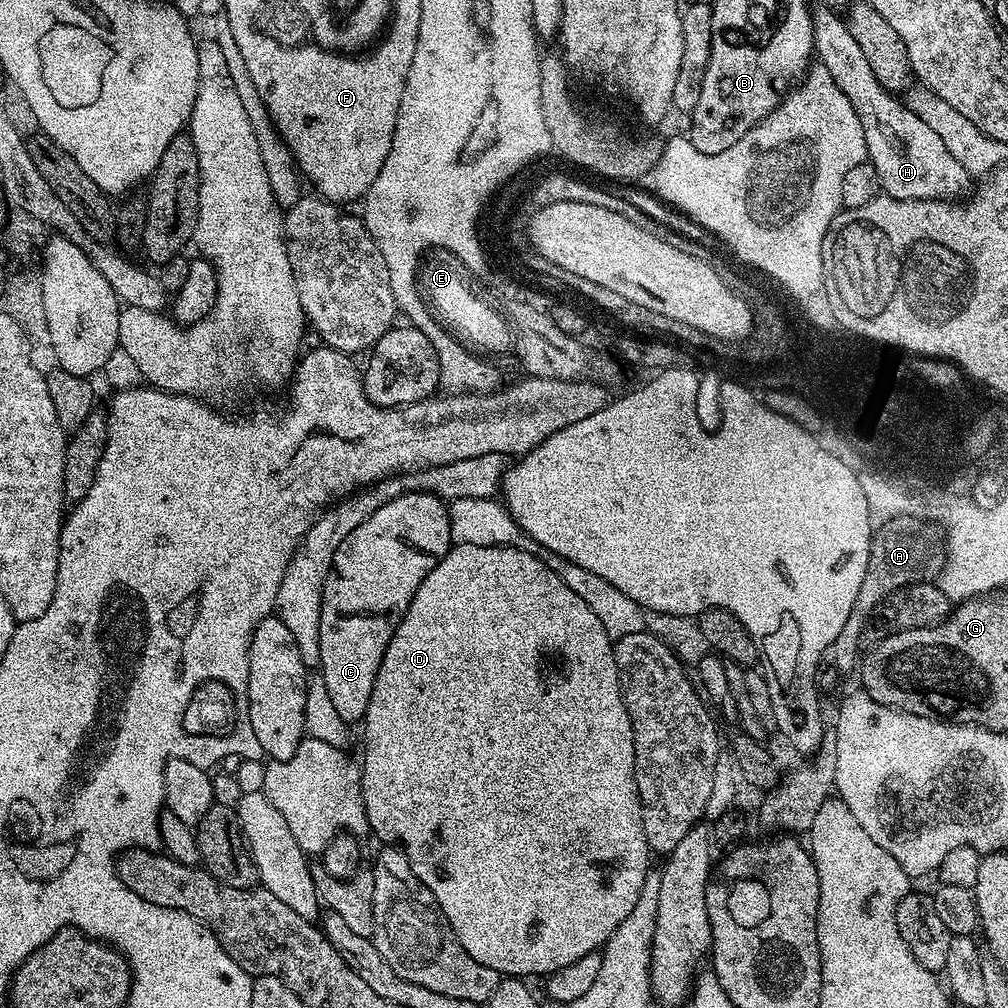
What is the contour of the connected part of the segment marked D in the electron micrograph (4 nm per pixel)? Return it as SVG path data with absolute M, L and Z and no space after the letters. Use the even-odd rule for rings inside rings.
M458 544L449 550L441 560L426 574L422 586L414 594L402 622L394 630L394 638L390 638L390 646L386 646L386 654L382 658L382 666L378 666L378 678L374 678L374 690L370 694L368 709L362 721L364 727L364 760L363 771L360 773L360 793L364 799L364 813L368 816L368 827L374 833L377 832L388 844L399 846L404 855L408 857L408 866L414 875L425 884L434 894L436 905L440 907L440 913L452 927L452 932L458 938L462 950L474 958L474 962L482 962L482 966L490 966L490 970L500 973L504 978L544 978L549 974L562 970L564 966L570 966L586 954L600 950L608 939L618 930L618 926L632 911L638 902L638 896L642 893L643 882L650 871L648 856L650 849L646 842L646 834L642 826L642 806L638 794L638 782L636 781L636 755L634 754L634 730L630 722L630 714L626 710L626 702L620 685L618 666L614 662L614 641L606 634L602 622L598 622L598 614L544 565L539 556L531 556L529 552L522 552L518 548L491 548L490 546L470 546Z

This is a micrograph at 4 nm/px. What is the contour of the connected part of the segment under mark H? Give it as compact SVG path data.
M823 6L813 9L813 51L821 67L829 70L835 84L855 107L866 140L867 161L878 173L881 191L896 200L952 200L961 197L958 195L972 182L969 172L950 154L942 138L926 122L881 86L874 77L870 62L850 34L847 21L838 15L835 9Z

